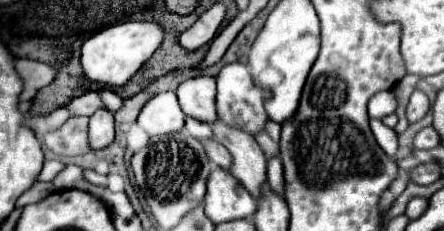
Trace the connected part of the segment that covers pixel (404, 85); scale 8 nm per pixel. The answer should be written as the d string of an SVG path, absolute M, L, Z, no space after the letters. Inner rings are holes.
M408 74L408 76L404 76L404 78L392 88L392 92L394 92L396 100L398 100L398 108L396 108L396 112L394 112L394 114L398 116L398 126L394 128L398 134L400 134L402 130L406 130L406 126L408 126L408 120L406 120L406 104L408 104L410 94L414 92L418 80L420 80L420 76Z

